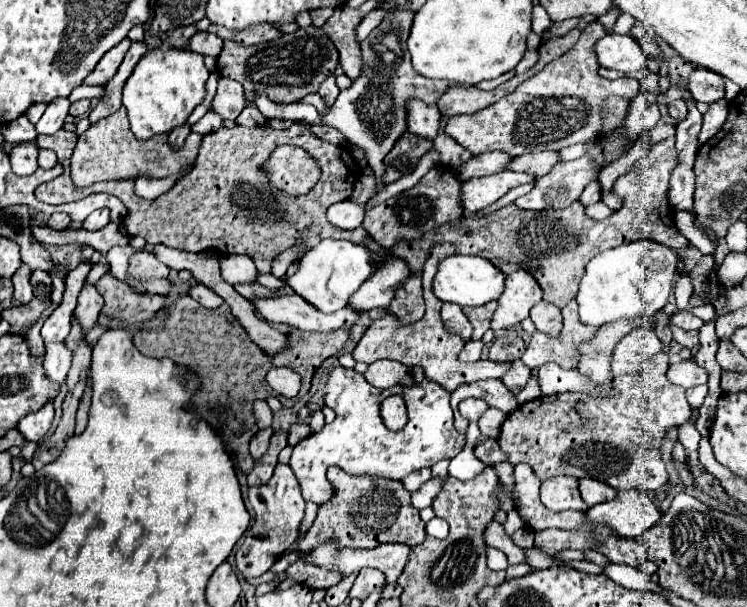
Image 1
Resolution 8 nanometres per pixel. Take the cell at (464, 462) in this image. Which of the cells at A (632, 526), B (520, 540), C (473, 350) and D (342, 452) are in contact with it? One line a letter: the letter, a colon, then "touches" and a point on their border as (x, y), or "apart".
A: apart
B: apart
C: apart
D: touches (462, 449)

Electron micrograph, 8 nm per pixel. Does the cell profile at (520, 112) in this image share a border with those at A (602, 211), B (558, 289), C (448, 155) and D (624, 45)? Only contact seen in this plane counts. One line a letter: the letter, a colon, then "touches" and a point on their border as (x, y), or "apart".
A: apart
B: apart
C: touches (459, 144)
D: touches (594, 49)

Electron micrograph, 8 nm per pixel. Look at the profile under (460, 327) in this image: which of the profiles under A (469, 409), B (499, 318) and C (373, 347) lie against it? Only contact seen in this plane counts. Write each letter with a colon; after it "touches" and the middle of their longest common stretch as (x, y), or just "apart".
A: apart
B: apart
C: touches (446, 327)

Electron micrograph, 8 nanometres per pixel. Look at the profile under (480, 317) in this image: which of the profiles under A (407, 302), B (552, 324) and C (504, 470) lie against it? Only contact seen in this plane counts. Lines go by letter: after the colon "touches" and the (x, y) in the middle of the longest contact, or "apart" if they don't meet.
A: apart
B: apart
C: apart

